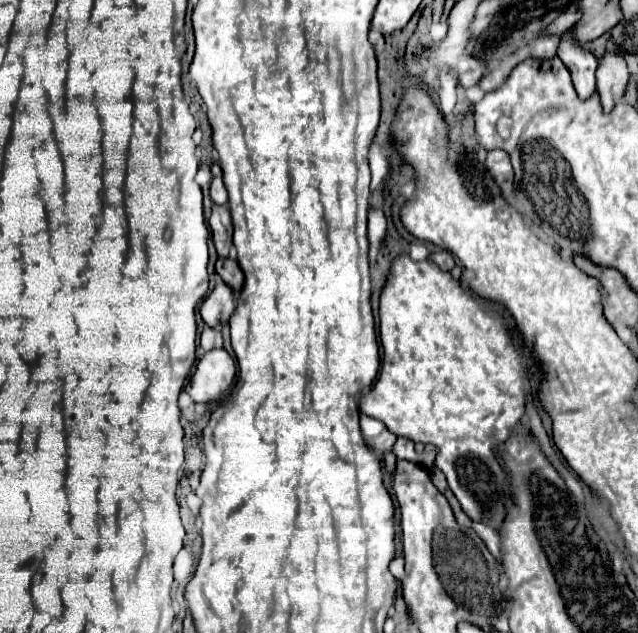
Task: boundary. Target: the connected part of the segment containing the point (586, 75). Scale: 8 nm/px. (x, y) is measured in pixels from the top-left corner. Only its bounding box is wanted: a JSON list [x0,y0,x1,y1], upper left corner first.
[557,35,599,99]

